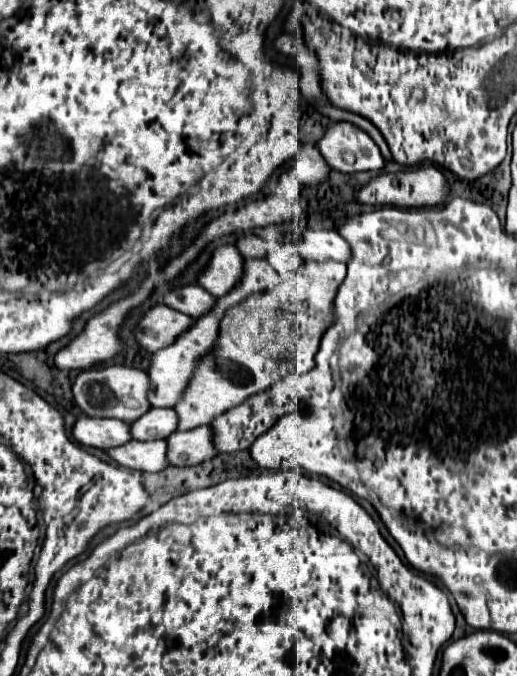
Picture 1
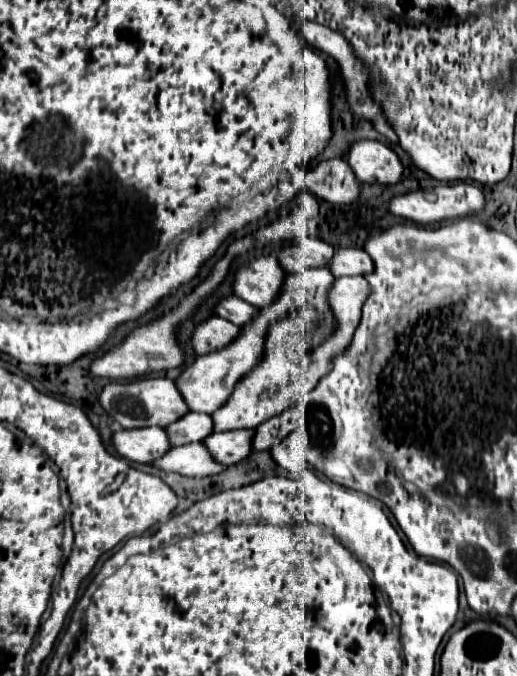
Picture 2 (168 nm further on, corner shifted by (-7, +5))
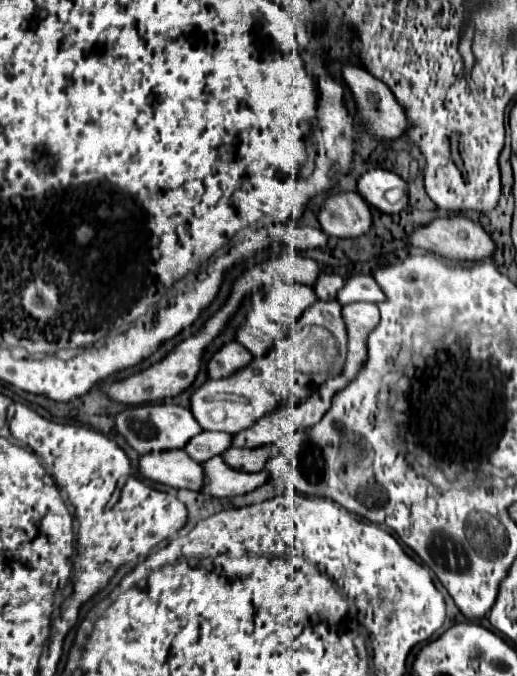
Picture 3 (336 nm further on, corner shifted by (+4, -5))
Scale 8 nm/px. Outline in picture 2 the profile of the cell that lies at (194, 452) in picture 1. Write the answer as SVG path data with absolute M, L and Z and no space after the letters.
M230 430L230 432L212 432L210 438L204 438L204 446L208 448L210 456L224 466L230 466L234 462L240 462L246 458L252 448L252 430Z

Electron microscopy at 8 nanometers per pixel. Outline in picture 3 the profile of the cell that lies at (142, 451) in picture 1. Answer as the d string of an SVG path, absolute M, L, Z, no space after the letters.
M215 456L203 462L203 468L207 474L207 486L203 492L209 496L221 496L221 498L231 498L231 496L251 492L253 488L259 488L261 484L265 484L265 480L271 478L269 472L247 474L247 472L229 468L221 456Z

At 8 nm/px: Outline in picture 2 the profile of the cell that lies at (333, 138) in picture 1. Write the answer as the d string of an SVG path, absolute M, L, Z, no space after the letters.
M356 140L350 144L346 162L360 182L394 184L402 176L402 164L396 152L378 140Z

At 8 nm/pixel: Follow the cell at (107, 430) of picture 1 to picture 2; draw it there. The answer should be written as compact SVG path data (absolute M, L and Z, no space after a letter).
M158 426L136 428L136 430L122 428L112 432L110 442L120 456L140 464L148 464L160 458L170 448L164 428L158 428Z

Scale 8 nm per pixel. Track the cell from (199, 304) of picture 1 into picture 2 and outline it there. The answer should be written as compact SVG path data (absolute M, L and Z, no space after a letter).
M224 296L214 306L214 314L222 316L224 320L234 322L236 326L248 324L248 318L252 318L254 312L256 312L256 308L252 304L240 300L238 296Z

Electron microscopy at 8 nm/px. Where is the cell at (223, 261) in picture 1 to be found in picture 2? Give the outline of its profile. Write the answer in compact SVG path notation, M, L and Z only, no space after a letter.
M256 256L234 272L232 292L252 306L268 306L280 292L284 270L272 256Z

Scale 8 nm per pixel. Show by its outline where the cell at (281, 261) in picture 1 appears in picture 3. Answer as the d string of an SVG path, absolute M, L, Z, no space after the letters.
M321 274L313 290L321 300L337 300L337 292L345 286L343 278L337 274Z

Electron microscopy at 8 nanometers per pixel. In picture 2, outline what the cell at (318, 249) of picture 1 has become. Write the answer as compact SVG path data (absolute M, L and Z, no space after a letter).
M336 248L328 268L334 276L362 276L368 274L374 268L374 264L362 248Z

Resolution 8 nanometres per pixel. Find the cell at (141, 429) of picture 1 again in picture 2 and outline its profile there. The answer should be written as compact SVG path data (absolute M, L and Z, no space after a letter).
M190 412L184 418L172 422L172 426L164 428L172 446L188 444L188 442L202 442L208 434L212 434L212 418L208 414Z

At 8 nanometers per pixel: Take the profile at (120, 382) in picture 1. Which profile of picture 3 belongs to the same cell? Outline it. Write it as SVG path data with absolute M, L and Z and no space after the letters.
M143 404L133 406L115 416L115 428L117 432L139 452L165 452L165 450L183 450L185 444L203 432L203 428L197 424L197 420L191 416L191 410L175 406L175 404Z

